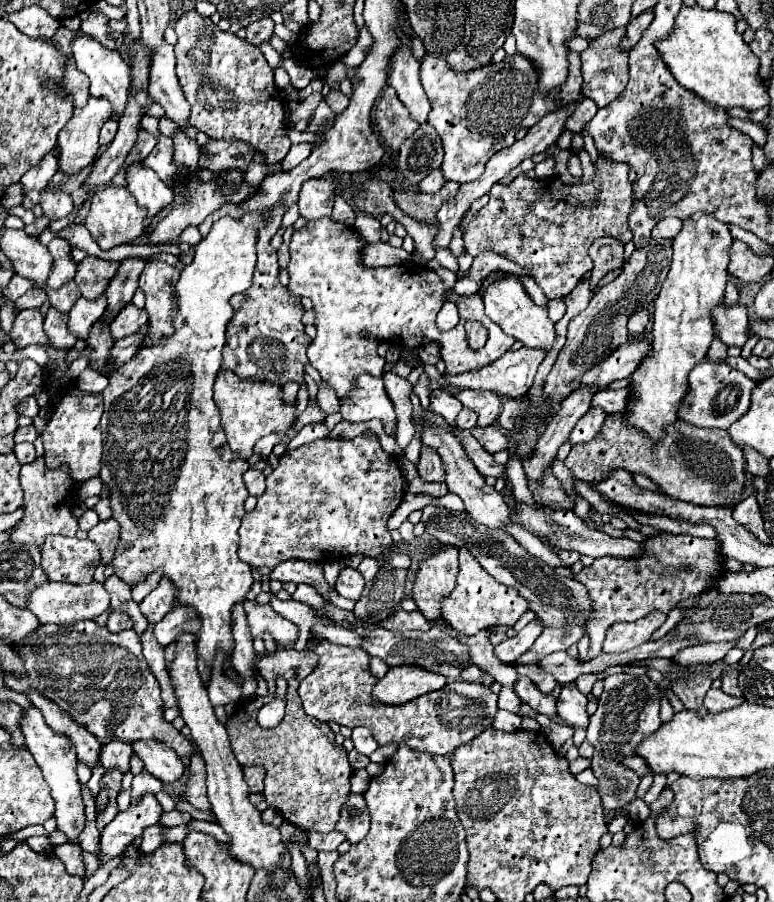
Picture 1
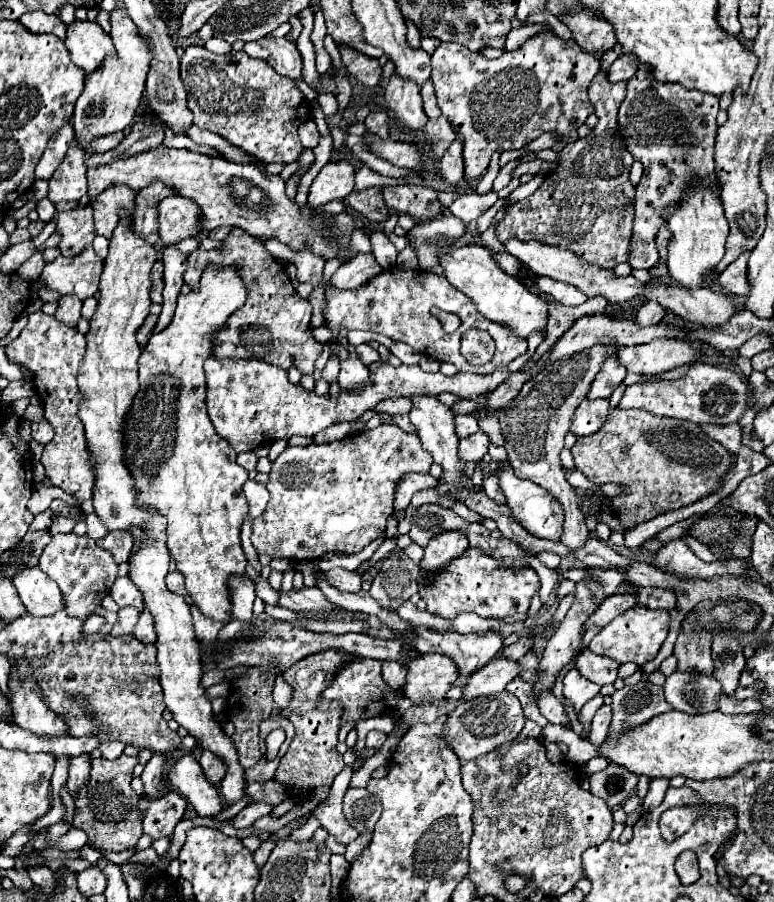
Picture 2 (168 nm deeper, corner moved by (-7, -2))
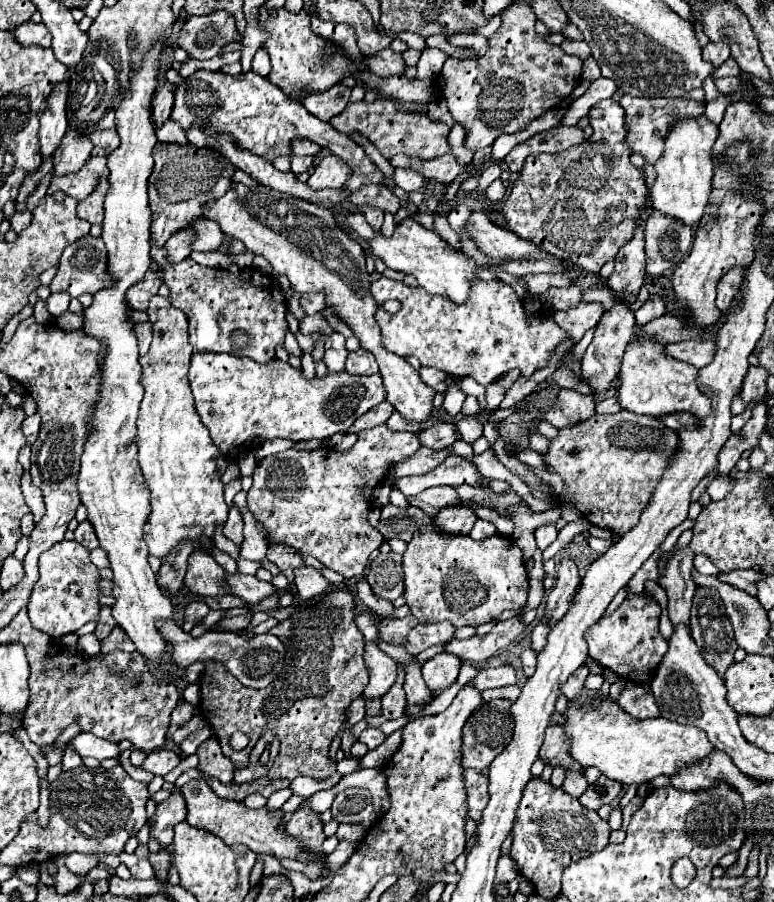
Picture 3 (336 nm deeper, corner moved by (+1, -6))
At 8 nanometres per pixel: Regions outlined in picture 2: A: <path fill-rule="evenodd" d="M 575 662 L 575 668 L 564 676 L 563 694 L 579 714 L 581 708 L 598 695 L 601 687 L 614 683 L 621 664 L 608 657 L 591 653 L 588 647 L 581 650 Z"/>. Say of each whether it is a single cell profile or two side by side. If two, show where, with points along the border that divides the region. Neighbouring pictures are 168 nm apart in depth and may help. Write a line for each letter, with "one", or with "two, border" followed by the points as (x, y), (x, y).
A: two, border (575, 666), (586, 677), (601, 686)

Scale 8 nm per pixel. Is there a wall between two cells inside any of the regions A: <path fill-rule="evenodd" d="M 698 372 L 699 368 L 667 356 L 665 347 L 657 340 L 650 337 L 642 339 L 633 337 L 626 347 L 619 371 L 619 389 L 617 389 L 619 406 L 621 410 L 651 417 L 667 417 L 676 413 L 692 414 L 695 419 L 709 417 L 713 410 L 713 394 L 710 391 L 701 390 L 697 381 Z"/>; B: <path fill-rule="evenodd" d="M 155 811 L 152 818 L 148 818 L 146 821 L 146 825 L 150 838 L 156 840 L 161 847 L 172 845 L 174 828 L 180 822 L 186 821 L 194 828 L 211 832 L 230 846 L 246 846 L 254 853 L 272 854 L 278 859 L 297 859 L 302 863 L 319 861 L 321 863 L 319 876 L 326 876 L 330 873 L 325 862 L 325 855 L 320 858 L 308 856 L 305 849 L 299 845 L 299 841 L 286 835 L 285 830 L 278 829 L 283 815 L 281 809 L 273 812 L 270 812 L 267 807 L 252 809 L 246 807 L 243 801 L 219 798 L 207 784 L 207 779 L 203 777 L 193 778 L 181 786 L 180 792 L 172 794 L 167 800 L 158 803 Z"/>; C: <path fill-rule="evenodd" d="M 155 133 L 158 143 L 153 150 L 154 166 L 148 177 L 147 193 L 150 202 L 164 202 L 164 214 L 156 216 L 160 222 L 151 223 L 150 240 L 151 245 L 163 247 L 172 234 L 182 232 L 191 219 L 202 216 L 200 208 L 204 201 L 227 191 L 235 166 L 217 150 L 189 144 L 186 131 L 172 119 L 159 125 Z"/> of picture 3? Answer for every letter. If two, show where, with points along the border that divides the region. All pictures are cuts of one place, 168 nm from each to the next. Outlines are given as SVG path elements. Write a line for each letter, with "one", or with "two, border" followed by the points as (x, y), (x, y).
A: one
B: two, border (181, 792), (186, 808), (185, 820)
C: two, border (158, 142), (178, 143), (180, 145), (188, 143)

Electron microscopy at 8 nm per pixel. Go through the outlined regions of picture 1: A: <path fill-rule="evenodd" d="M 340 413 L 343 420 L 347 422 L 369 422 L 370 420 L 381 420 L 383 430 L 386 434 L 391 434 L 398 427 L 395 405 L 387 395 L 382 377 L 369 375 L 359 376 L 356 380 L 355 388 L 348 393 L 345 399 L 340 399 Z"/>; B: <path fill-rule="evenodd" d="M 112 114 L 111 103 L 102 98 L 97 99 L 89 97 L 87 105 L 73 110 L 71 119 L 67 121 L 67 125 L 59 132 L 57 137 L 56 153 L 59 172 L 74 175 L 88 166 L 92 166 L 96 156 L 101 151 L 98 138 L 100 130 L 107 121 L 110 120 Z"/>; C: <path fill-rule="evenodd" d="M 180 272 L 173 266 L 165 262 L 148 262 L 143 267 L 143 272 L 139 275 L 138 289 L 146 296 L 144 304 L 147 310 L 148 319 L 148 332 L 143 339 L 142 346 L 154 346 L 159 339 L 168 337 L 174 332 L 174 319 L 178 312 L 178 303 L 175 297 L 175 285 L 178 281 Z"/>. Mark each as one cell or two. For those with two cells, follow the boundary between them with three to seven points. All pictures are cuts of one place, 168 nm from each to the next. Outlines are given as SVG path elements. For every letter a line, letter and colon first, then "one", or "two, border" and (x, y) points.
A: one
B: one
C: one

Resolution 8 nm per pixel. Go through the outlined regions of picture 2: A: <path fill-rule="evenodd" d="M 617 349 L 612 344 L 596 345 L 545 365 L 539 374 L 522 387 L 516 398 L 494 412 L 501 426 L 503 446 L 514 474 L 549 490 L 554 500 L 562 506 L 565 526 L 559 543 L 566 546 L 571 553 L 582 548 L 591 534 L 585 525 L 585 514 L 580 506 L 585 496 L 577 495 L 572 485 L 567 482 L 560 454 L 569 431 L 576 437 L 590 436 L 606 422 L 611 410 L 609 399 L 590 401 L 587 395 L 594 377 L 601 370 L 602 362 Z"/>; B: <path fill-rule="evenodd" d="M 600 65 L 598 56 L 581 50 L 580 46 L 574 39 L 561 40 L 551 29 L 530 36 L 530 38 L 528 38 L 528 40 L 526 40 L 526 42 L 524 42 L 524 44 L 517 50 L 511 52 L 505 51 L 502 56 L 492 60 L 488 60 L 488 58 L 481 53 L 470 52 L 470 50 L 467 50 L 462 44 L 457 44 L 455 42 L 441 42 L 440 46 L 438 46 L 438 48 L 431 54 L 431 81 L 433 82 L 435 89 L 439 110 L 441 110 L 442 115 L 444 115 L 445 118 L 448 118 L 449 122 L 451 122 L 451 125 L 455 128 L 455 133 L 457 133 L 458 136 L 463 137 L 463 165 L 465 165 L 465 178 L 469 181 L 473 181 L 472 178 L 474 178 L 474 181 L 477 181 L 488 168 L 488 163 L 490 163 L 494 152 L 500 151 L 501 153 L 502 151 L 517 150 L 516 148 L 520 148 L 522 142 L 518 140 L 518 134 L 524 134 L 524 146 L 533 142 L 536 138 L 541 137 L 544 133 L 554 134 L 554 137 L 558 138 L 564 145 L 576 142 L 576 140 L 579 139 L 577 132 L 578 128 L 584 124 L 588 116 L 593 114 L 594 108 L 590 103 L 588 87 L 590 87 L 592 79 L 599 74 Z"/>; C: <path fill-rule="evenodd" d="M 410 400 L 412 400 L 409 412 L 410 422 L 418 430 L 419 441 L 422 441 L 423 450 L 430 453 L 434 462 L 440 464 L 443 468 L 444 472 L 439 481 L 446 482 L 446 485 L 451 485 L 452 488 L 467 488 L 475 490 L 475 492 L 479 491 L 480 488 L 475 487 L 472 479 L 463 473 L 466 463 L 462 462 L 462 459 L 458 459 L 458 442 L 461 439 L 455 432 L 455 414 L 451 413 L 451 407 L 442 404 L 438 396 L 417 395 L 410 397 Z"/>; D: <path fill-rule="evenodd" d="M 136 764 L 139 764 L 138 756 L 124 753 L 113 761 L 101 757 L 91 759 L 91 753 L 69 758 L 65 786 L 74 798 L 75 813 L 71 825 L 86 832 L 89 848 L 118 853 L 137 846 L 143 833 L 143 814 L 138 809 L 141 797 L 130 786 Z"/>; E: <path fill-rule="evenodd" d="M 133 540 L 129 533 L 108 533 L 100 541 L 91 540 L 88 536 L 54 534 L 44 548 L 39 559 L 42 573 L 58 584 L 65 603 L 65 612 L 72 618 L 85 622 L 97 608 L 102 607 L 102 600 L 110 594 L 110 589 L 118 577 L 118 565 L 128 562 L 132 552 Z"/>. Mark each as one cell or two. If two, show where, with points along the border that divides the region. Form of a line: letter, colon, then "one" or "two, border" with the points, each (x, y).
A: two, border (586, 396), (573, 412), (569, 424), (570, 430)
B: one
C: one
D: two, border (91, 759), (89, 777), (73, 797)
E: two, border (97, 541), (109, 552), (119, 564)

